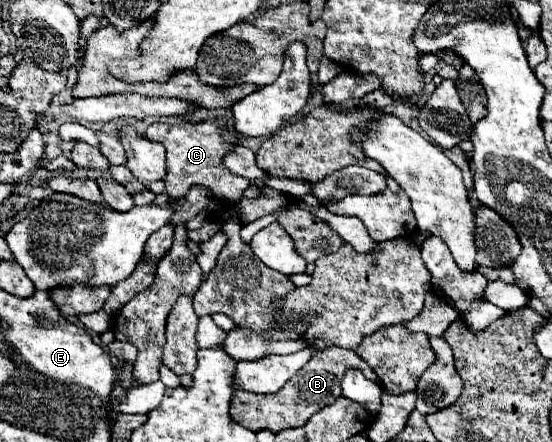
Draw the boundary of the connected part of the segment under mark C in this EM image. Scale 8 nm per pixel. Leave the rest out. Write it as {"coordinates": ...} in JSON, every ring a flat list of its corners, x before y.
{"coordinates":[[208,118,202,122,188,122,188,120,178,120,174,124,170,122,154,122,148,126,146,136,150,140,156,140,160,144,164,144,166,148,166,192,170,198,182,198,190,186,200,184,206,188,214,188,212,190,216,194,216,198,222,198,228,204,236,204,244,190,250,186,250,182,246,178,234,176,230,174,224,164,222,158,224,154,228,154,230,150,234,150,234,146,238,144,238,140,230,134,230,130,224,126,222,118]]}

